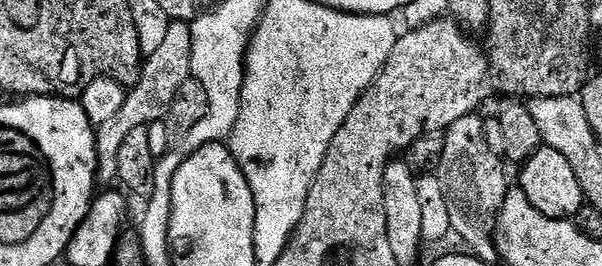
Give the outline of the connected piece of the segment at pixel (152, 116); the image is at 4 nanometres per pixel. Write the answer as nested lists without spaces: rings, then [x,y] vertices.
[[[176,20],[168,26],[168,34],[157,48],[156,54],[148,56],[143,61],[141,77],[126,95],[124,105],[116,112],[110,121],[97,125],[95,136],[97,138],[98,170],[97,181],[104,186],[117,179],[119,168],[120,148],[124,139],[132,134],[132,130],[147,126],[154,126],[158,120],[163,121],[179,94],[179,90],[191,76],[186,73],[186,56],[192,58],[192,34],[190,24],[184,20]]]

